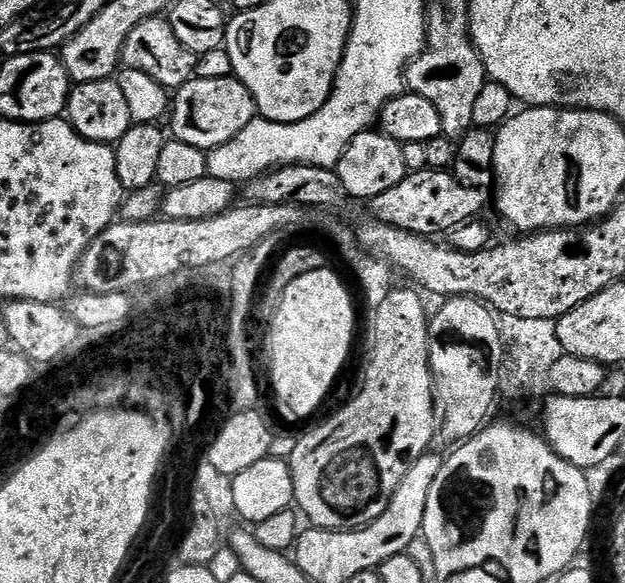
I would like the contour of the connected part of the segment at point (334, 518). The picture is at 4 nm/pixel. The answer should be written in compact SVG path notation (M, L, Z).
M390 288L382 302L372 310L369 358L361 373L361 390L334 417L315 426L306 437L302 436L295 453L288 459L295 483L293 499L303 517L305 512L310 526L318 529L361 529L379 519L379 515L387 511L387 503L391 503L409 466L430 452L432 445L429 444L433 437L435 441L433 372L429 369L431 317L428 312L425 314L422 294L413 289Z

